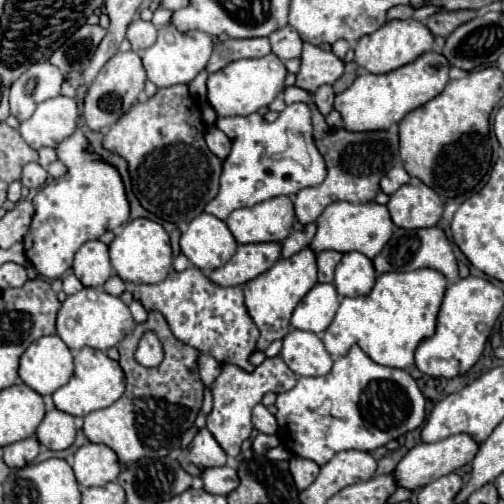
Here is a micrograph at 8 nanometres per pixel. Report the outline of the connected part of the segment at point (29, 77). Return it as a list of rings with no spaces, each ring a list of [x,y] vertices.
[[[37,62],[33,64],[19,80],[13,82],[11,94],[9,94],[9,104],[11,104],[11,114],[23,122],[27,120],[37,104],[41,104],[47,98],[59,96],[61,84],[65,76],[61,70],[49,62]]]

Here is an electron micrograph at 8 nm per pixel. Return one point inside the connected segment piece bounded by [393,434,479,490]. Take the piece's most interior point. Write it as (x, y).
(425, 462)

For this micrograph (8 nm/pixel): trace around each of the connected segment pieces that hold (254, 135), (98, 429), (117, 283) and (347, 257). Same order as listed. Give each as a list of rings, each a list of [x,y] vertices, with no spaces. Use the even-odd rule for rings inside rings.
[[[291,104],[287,106],[275,122],[265,122],[259,114],[249,116],[229,116],[229,118],[217,118],[217,128],[223,130],[233,146],[231,154],[223,162],[223,174],[221,174],[221,188],[219,194],[207,204],[205,212],[225,220],[233,210],[255,206],[259,202],[265,202],[275,196],[291,196],[297,194],[303,188],[319,186],[325,176],[325,160],[319,154],[319,150],[313,144],[313,126],[311,126],[311,110],[307,104]],[[289,134],[303,136],[305,150],[309,154],[311,164],[303,168],[295,160],[275,160],[273,156],[283,152],[285,146],[289,146]]]
[[[149,310],[149,318],[141,324],[135,324],[133,332],[125,336],[117,344],[117,348],[121,354],[119,364],[125,370],[127,388],[115,404],[85,416],[85,426],[83,426],[85,436],[91,442],[109,446],[119,456],[121,462],[137,462],[139,458],[145,456],[159,458],[159,456],[167,456],[171,450],[179,450],[183,434],[195,424],[195,418],[203,404],[205,386],[201,382],[199,368],[197,368],[197,358],[201,352],[195,350],[193,346],[179,342],[171,334],[159,310]],[[147,330],[153,330],[159,336],[165,350],[163,362],[155,368],[145,368],[135,362],[135,350],[139,338]]]
[[[113,274],[113,276],[105,282],[103,290],[105,290],[105,292],[109,292],[109,294],[113,294],[113,296],[121,296],[121,292],[125,290],[125,282],[123,282],[119,276],[115,276],[115,274]]]
[[[345,252],[337,266],[337,292],[341,296],[369,294],[377,280],[373,262],[359,252]]]

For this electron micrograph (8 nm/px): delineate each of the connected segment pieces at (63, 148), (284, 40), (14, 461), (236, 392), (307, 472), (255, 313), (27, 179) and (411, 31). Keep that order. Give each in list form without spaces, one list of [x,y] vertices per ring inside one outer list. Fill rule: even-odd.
[[[79,116],[77,130],[57,146],[57,158],[67,166],[67,172],[51,184],[45,184],[31,200],[35,214],[29,226],[29,246],[25,246],[25,254],[33,268],[51,280],[63,276],[71,268],[73,256],[81,244],[97,240],[103,232],[129,220],[129,200],[123,180],[115,166],[87,150],[89,140],[83,132],[83,124],[85,120]]]
[[[285,26],[285,28],[279,28],[279,30],[271,32],[269,42],[271,42],[271,50],[281,60],[291,60],[291,58],[301,56],[303,42],[301,42],[299,34],[295,34],[295,28],[291,28],[291,26]]]
[[[29,436],[25,440],[19,440],[15,444],[5,446],[3,452],[5,452],[7,466],[23,468],[31,460],[35,460],[35,456],[39,454],[39,440],[37,440],[37,436]]]
[[[275,356],[275,358],[265,358],[261,366],[257,366],[253,372],[245,372],[243,368],[235,364],[223,364],[221,374],[215,378],[211,384],[211,394],[213,394],[213,410],[207,416],[207,428],[219,442],[219,446],[229,454],[237,456],[241,452],[243,440],[251,436],[253,424],[251,424],[251,410],[255,404],[261,402],[261,398],[267,392],[287,392],[295,386],[297,376],[287,368],[287,364]]]
[[[293,456],[289,460],[289,470],[293,474],[293,480],[297,484],[299,490],[305,490],[319,474],[319,466],[307,458],[299,458],[299,456]]]
[[[303,248],[291,258],[279,258],[279,262],[271,266],[271,270],[259,274],[259,278],[253,278],[251,282],[243,286],[245,306],[261,332],[257,340],[257,350],[265,352],[273,340],[281,340],[289,332],[289,320],[291,320],[295,306],[315,284],[317,284],[315,252],[311,248]]]
[[[29,162],[23,168],[21,184],[27,186],[27,188],[41,188],[47,182],[47,178],[49,178],[49,174],[47,174],[47,170],[43,166],[39,166],[37,162]]]
[[[415,18],[391,20],[391,22],[385,22],[373,34],[359,38],[355,46],[355,62],[373,74],[387,74],[399,66],[405,66],[407,62],[413,62],[415,58],[429,52],[431,48],[433,48],[433,34],[425,24],[417,22]]]

